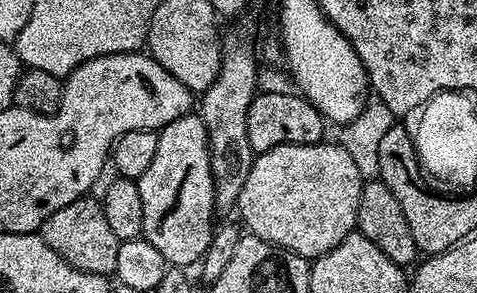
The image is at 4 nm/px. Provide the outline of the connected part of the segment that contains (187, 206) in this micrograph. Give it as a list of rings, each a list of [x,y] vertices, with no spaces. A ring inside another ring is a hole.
[[[191,112],[172,120],[172,124],[163,126],[157,131],[156,157],[144,171],[144,176],[136,179],[140,188],[140,201],[144,204],[144,228],[142,237],[160,251],[160,256],[171,266],[190,268],[190,265],[201,263],[204,252],[212,240],[216,229],[214,214],[214,181],[210,163],[210,141],[208,128],[201,113]]]

